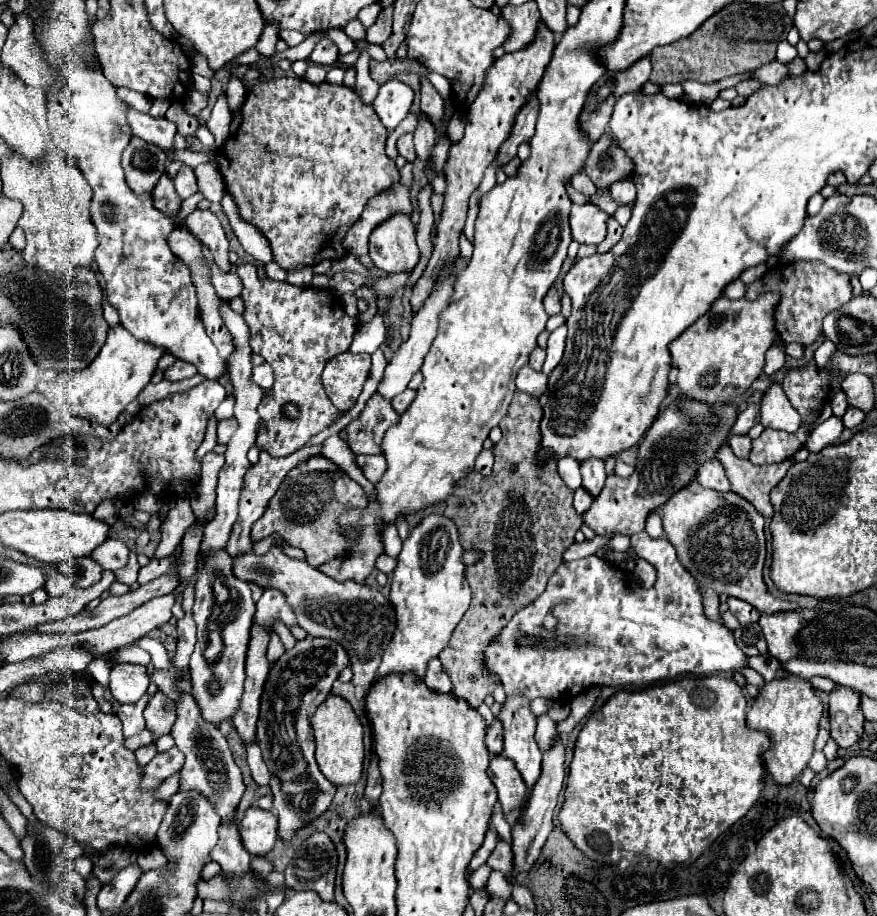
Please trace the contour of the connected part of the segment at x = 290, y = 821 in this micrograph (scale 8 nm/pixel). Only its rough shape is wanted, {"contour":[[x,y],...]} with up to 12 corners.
{"contour":[[306,636],[272,664],[256,738],[286,842],[336,786],[310,720],[346,666]]}

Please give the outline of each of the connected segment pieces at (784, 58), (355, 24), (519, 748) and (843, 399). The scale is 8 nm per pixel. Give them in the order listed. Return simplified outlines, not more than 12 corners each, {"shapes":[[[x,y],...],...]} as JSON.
{"shapes":[[[786,40],[778,44],[776,60],[782,64],[796,58],[796,48]],[[350,20],[344,26],[352,40],[364,40],[366,28],[360,20]],[[522,696],[500,712],[504,756],[514,760],[528,790],[540,778],[536,716]],[[844,390],[834,394],[832,412],[842,416],[848,410],[848,396]]]}

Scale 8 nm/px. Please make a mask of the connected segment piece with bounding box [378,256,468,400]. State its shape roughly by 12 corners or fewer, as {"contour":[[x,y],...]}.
{"contour":[[468,260],[448,264],[436,292],[412,320],[410,338],[390,358],[378,392],[392,400],[420,370],[438,318],[452,302]]}

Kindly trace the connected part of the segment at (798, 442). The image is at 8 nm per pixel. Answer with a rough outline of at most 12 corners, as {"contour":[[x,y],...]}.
{"contour":[[766,428],[752,440],[750,462],[774,464],[792,458],[810,430]]}

